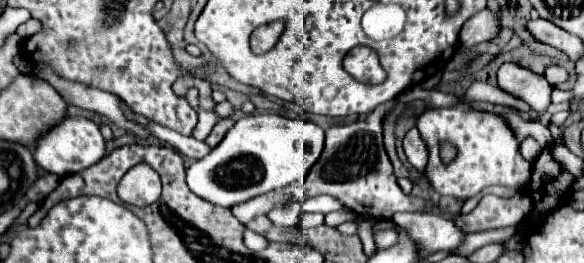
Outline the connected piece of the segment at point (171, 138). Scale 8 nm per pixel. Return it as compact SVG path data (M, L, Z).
M119 101L119 105L121 105L121 111L123 111L123 115L125 115L127 121L141 125L141 127L147 129L155 139L159 139L159 141L163 141L163 143L169 143L169 145L171 145L173 149L177 149L179 153L183 153L183 155L187 155L187 157L191 157L191 159L203 159L203 157L211 151L207 143L197 141L195 137L183 137L183 135L179 135L177 131L173 131L173 129L167 129L167 127L157 125L155 121L143 119L141 115L135 115L135 111L131 111L123 101Z

